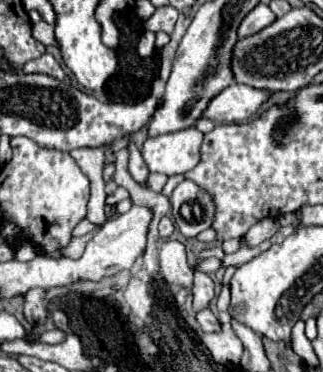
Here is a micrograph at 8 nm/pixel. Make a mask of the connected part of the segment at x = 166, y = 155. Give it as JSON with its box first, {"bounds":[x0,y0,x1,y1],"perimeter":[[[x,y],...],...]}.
{"bounds":[143,127,203,175],"perimeter":[[[195,127],[157,135],[145,141],[143,157],[149,171],[171,175],[185,175],[199,163],[199,149],[203,133]]]}

